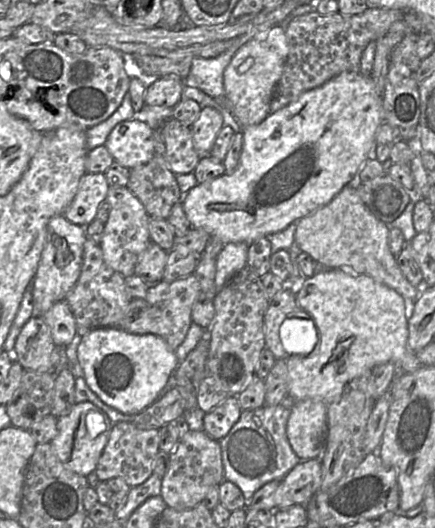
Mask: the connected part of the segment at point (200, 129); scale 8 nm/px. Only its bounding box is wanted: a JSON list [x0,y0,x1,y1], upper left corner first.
[190,107,224,155]

